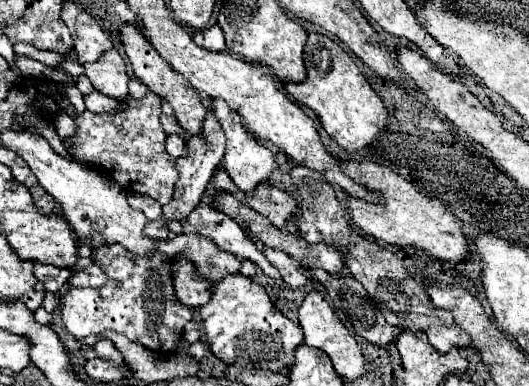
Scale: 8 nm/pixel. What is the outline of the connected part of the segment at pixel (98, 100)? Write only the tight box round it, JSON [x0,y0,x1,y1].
[84,92,118,112]

